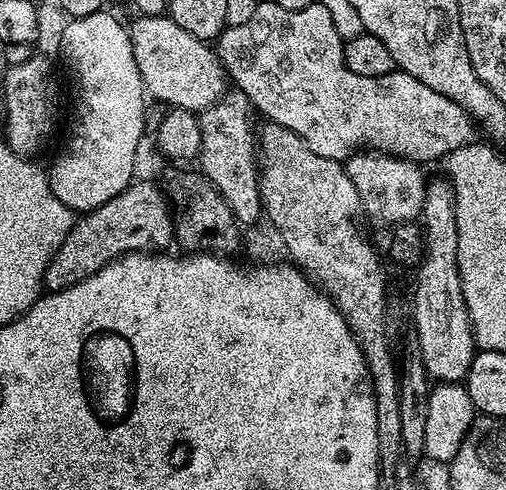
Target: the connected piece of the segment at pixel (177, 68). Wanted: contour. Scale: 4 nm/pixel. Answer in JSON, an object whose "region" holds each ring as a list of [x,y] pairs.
{"region":[[[169,16],[137,17],[135,21],[136,26],[129,27],[133,54],[145,91],[151,97],[193,112],[210,108],[223,99],[226,90],[223,61],[205,41],[188,34]]]}

